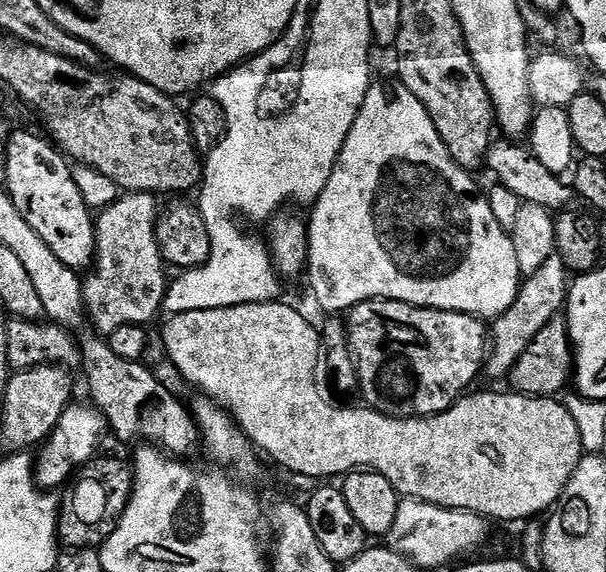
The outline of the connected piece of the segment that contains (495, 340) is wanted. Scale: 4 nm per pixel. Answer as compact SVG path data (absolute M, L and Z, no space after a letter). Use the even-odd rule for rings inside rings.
M552 259L540 267L536 273L530 274L519 286L519 298L513 303L509 311L494 318L492 327L489 329L489 356L485 361L486 376L499 381L510 378L511 369L521 355L537 339L540 331L545 331L549 322L556 320L564 312L569 292L569 270L562 261ZM568 277L568 281L567 281ZM492 345L492 349L491 349Z

